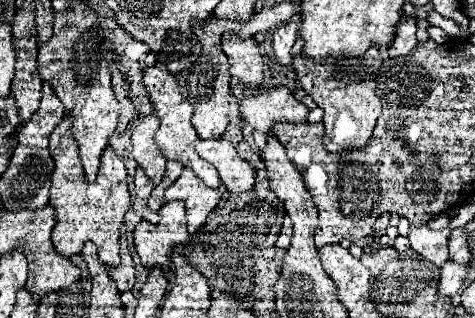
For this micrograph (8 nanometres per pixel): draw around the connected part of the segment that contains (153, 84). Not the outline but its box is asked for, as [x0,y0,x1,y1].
[144,62,198,162]

